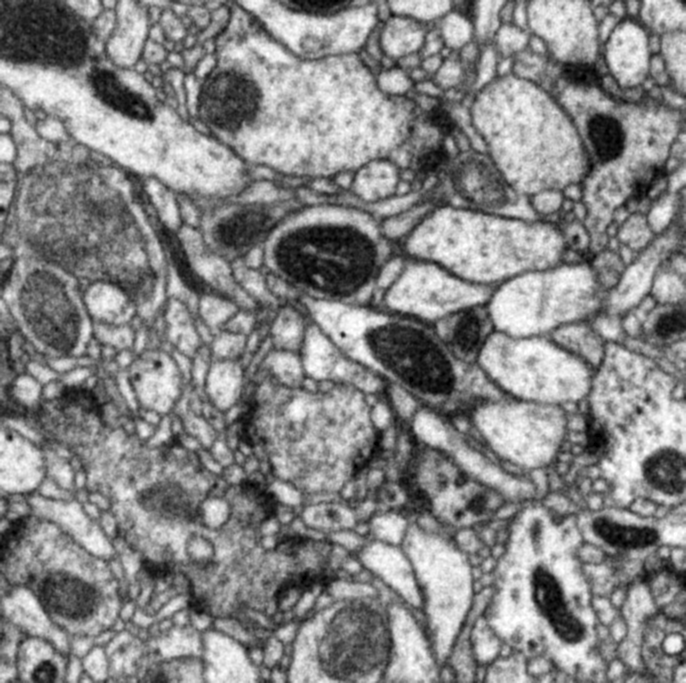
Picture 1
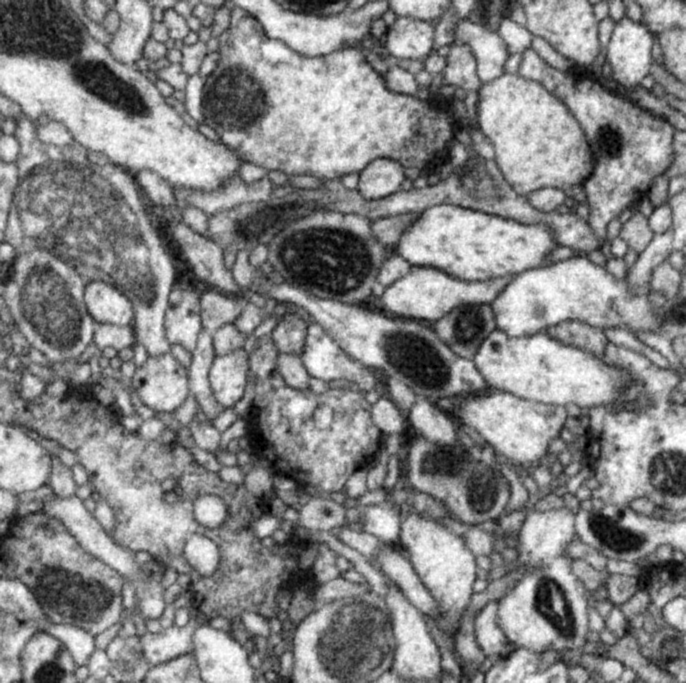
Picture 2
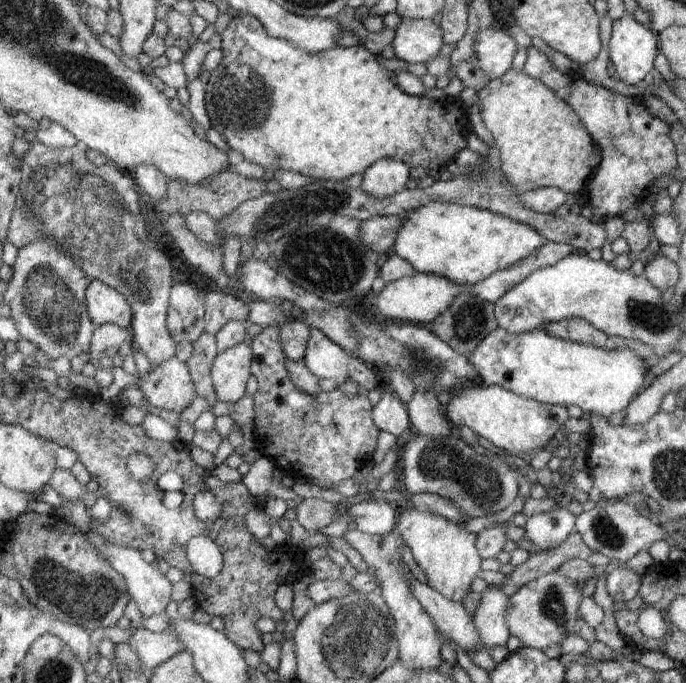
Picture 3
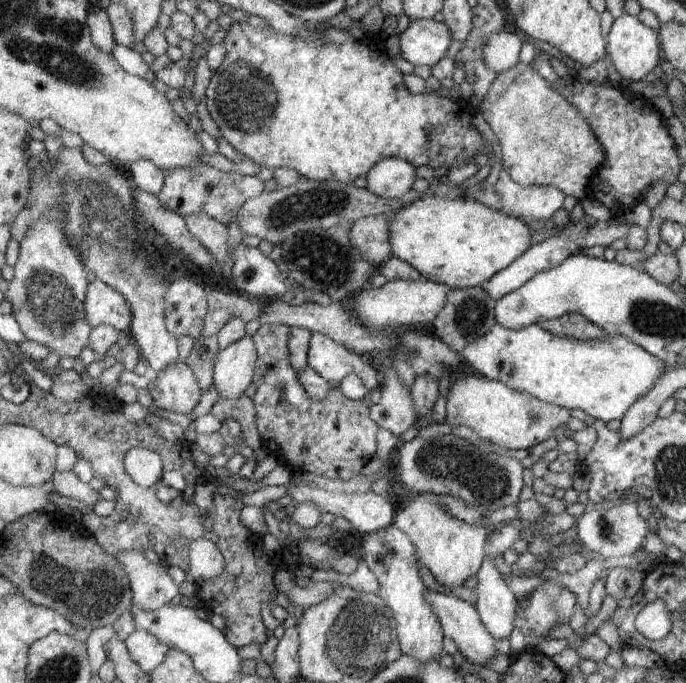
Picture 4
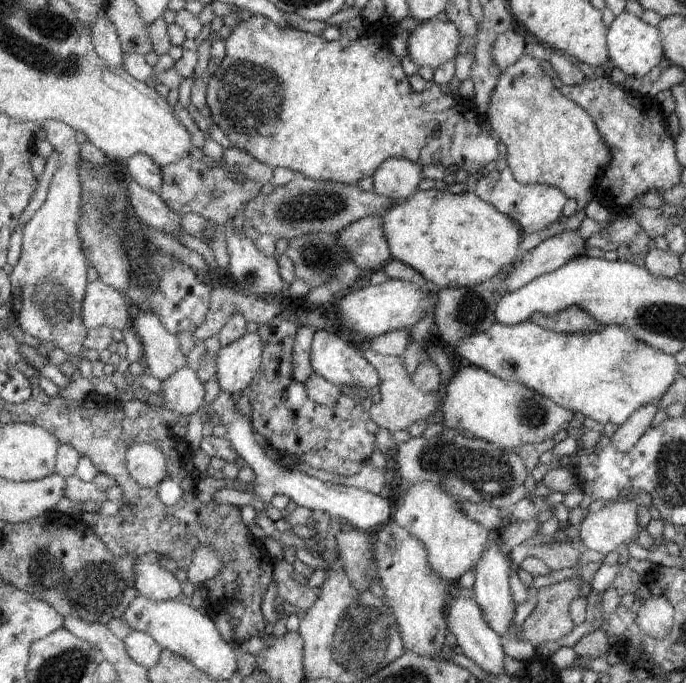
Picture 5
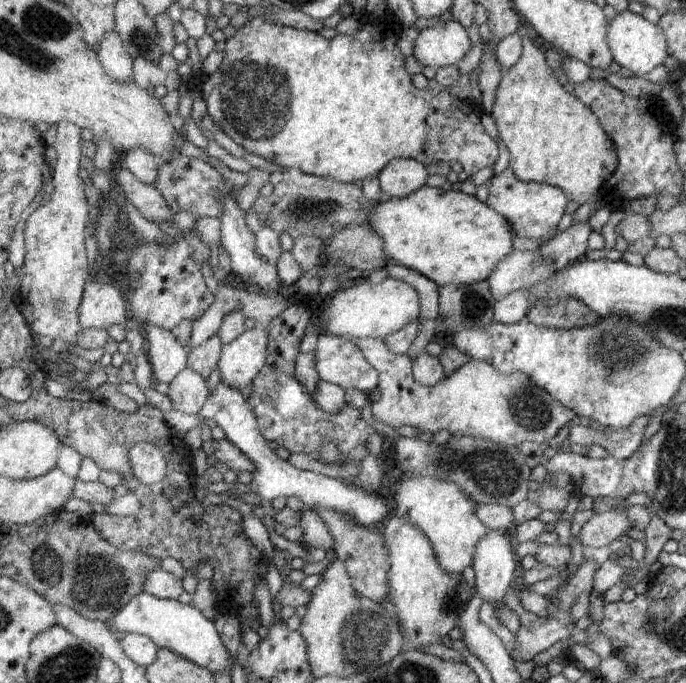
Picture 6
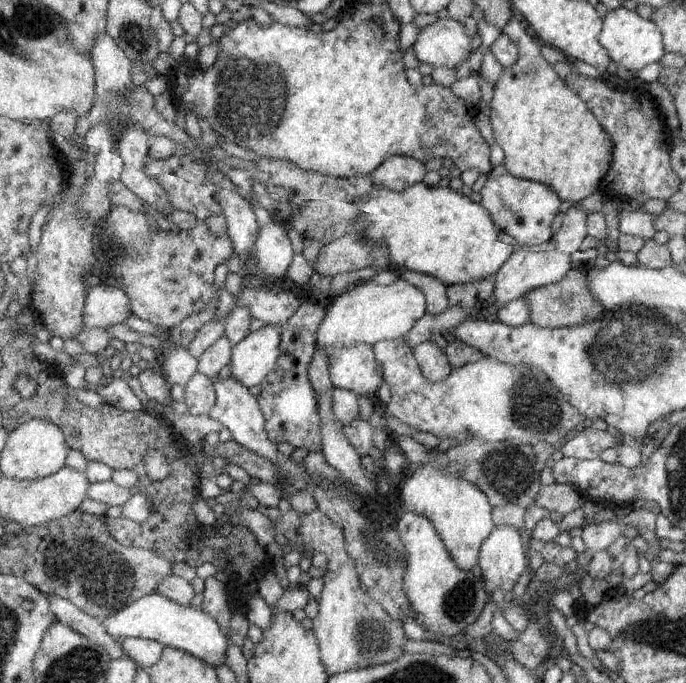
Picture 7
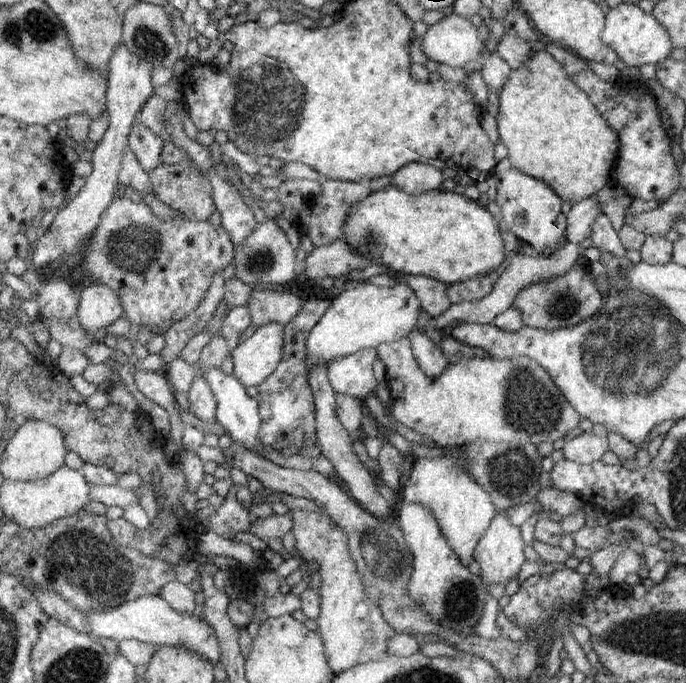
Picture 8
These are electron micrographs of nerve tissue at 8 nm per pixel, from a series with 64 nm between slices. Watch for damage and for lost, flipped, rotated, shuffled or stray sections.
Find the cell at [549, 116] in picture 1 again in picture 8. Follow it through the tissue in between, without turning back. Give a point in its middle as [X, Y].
[552, 131]

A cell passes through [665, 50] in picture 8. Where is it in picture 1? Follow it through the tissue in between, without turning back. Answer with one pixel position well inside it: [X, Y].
[627, 48]

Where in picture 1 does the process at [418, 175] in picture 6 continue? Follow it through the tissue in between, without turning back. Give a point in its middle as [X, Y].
[378, 181]

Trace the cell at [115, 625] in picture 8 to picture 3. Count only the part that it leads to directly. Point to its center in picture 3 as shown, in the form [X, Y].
[222, 663]

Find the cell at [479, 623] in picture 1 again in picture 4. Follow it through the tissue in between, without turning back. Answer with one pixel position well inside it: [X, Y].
[496, 603]

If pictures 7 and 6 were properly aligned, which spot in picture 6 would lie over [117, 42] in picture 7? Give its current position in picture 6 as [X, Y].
[125, 44]

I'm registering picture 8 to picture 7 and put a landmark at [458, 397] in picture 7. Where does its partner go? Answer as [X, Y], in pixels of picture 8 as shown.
[456, 399]

